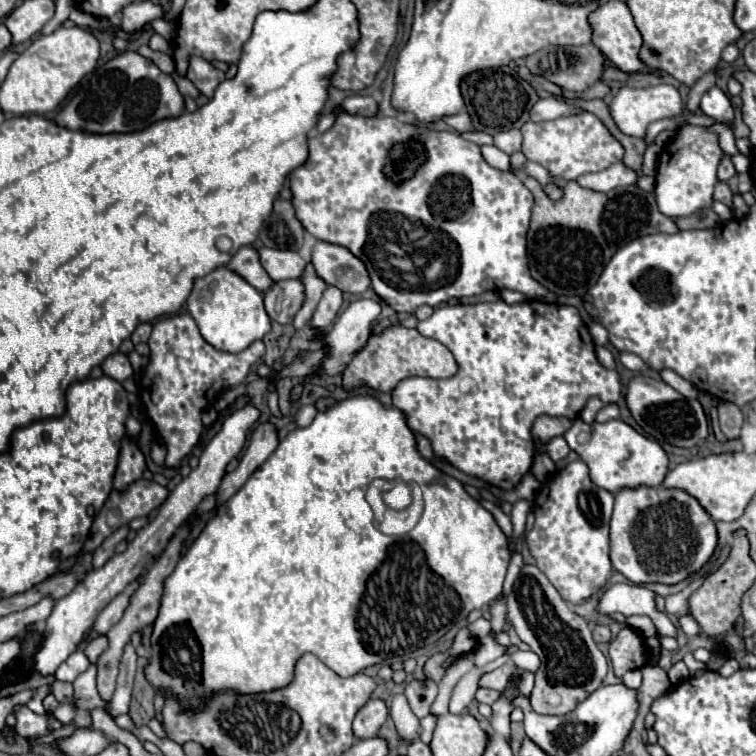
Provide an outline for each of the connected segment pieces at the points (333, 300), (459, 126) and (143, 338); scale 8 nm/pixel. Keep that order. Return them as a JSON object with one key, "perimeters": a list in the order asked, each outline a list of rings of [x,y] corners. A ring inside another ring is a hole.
{"perimeters":[[[[327,286],[325,288],[323,298],[321,298],[321,302],[319,302],[319,306],[317,306],[317,310],[315,310],[313,318],[311,318],[311,324],[313,324],[315,330],[323,330],[323,328],[333,324],[333,320],[339,314],[341,302],[343,302],[341,296],[343,294],[341,294],[339,288],[335,288],[335,286]]],[[[463,110],[457,114],[451,114],[451,116],[443,116],[443,120],[447,122],[447,126],[451,126],[457,132],[465,132],[471,128],[471,120],[467,118],[467,112],[463,112]]],[[[139,324],[131,334],[131,340],[133,344],[139,344],[139,342],[147,342],[149,336],[151,336],[151,324]]]]}

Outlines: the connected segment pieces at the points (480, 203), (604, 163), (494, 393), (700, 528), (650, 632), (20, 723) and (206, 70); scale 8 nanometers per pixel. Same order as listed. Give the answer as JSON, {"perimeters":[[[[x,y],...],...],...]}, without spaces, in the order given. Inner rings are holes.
{"perimeters":[[[[341,112],[335,118],[335,124],[323,132],[317,134],[313,138],[309,138],[309,156],[307,160],[297,166],[291,174],[289,174],[289,188],[291,188],[291,204],[295,208],[295,216],[297,220],[303,224],[303,228],[315,236],[317,240],[323,242],[331,242],[331,244],[339,244],[345,246],[353,256],[357,256],[369,272],[371,278],[371,288],[375,290],[375,294],[389,304],[395,312],[409,312],[413,314],[419,306],[427,304],[427,306],[439,306],[443,302],[447,302],[449,298],[463,298],[463,296],[475,296],[487,290],[499,290],[499,288],[511,288],[511,290],[519,290],[523,294],[527,294],[529,298],[543,298],[549,303],[557,300],[554,294],[551,294],[541,284],[531,278],[529,274],[529,266],[527,266],[527,228],[529,228],[529,216],[531,216],[531,208],[533,208],[533,194],[523,186],[523,182],[519,180],[519,176],[515,176],[513,172],[503,172],[497,170],[493,166],[489,166],[483,156],[481,156],[481,148],[473,142],[463,140],[459,134],[455,132],[447,132],[447,130],[433,130],[427,126],[419,126],[419,124],[411,124],[411,122],[399,122],[397,118],[389,118],[389,116],[359,116],[359,114],[347,114]],[[411,142],[421,142],[425,148],[425,160],[417,166],[417,170],[413,172],[411,178],[405,180],[395,180],[389,178],[385,174],[385,166],[389,164],[389,152],[397,146],[397,144],[405,144],[407,152],[405,158],[413,158],[413,152],[409,150]]],[[[589,112],[575,116],[561,116],[549,122],[525,122],[521,126],[521,134],[523,134],[521,152],[525,154],[525,158],[547,168],[551,178],[561,178],[567,182],[587,172],[605,170],[607,166],[621,162],[625,154],[621,142],[609,132],[609,128],[595,114]]],[[[503,300],[441,306],[427,320],[419,322],[417,330],[447,346],[457,358],[459,372],[447,380],[401,380],[391,394],[393,406],[405,414],[411,430],[429,438],[437,458],[503,490],[515,488],[533,464],[535,444],[531,426],[539,414],[567,416],[573,420],[583,410],[587,398],[599,396],[605,404],[613,404],[621,396],[619,374],[599,364],[589,330],[573,306],[541,304],[539,300],[527,300],[515,306],[507,306]]],[[[639,486],[615,494],[611,516],[611,562],[633,584],[675,584],[697,572],[717,546],[715,522],[683,490]]],[[[629,616],[627,618],[627,622],[625,622],[629,628],[633,628],[635,632],[639,632],[641,636],[645,636],[645,638],[649,638],[649,636],[655,636],[655,624],[653,624],[653,620],[651,618],[647,618],[647,616]]],[[[21,708],[17,712],[17,724],[15,730],[19,736],[37,736],[37,734],[49,734],[45,716],[37,716],[27,708]]],[[[193,56],[187,78],[199,88],[201,94],[205,94],[207,98],[213,98],[215,88],[225,80],[225,74],[221,70],[217,70],[211,62]]]]}

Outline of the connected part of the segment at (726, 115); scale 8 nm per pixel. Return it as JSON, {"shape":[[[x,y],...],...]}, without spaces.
{"shape":[[[713,86],[711,90],[707,90],[701,98],[701,110],[703,114],[711,116],[717,122],[725,122],[725,120],[734,119],[734,108],[727,98],[727,94],[723,90],[719,90],[717,86]]]}

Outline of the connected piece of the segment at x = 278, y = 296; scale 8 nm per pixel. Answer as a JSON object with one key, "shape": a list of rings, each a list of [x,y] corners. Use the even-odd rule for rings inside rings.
{"shape":[[[301,280],[275,282],[263,298],[265,310],[271,316],[271,320],[279,324],[291,324],[305,302],[305,286]]]}

